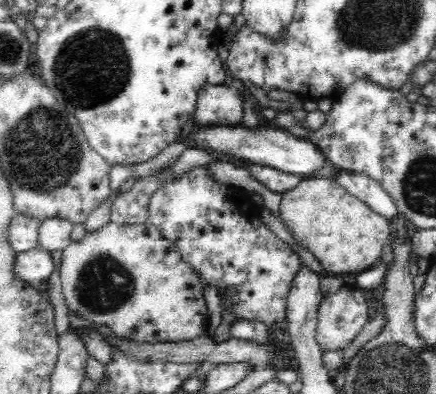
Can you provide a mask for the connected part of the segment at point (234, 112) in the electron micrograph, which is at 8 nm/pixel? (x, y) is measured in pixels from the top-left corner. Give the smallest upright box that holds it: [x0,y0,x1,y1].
[195,84,242,127]

